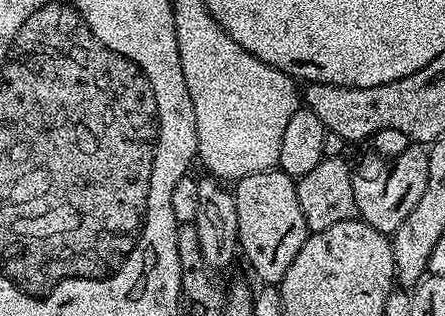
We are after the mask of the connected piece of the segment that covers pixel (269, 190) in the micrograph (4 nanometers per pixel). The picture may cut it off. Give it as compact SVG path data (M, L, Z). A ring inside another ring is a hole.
M275 168L256 172L235 181L232 193L236 200L236 224L241 257L246 257L254 274L266 284L281 283L284 272L292 268L296 252L306 243L308 231L304 212L300 212L295 179Z

